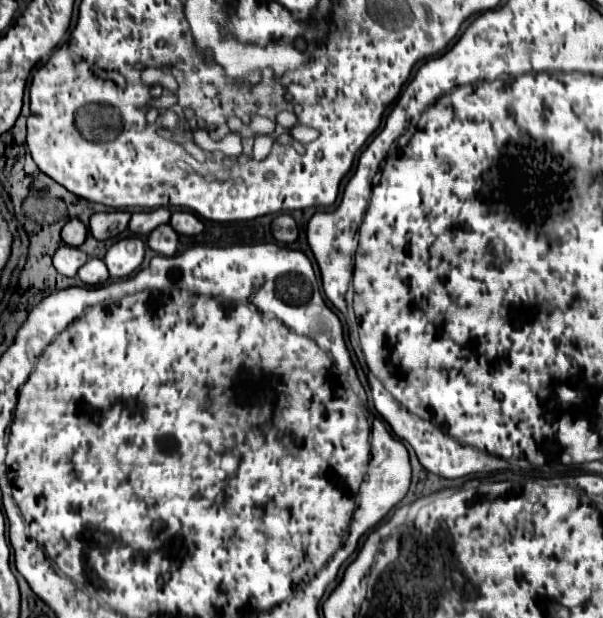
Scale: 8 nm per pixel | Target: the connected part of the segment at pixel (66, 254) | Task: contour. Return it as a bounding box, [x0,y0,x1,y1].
[53,245,87,277]

